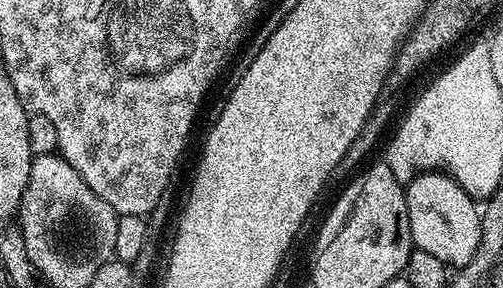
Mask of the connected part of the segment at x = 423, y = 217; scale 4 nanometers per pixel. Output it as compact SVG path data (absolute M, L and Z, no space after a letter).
M439 170L413 176L404 197L408 203L413 245L419 251L438 258L449 269L466 266L481 240L480 212L472 209L473 197L468 196L451 176Z

